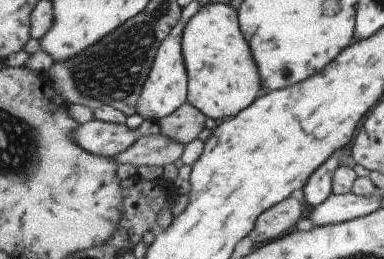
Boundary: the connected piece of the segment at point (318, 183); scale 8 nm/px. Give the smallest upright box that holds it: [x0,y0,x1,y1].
[303,148,352,209]

